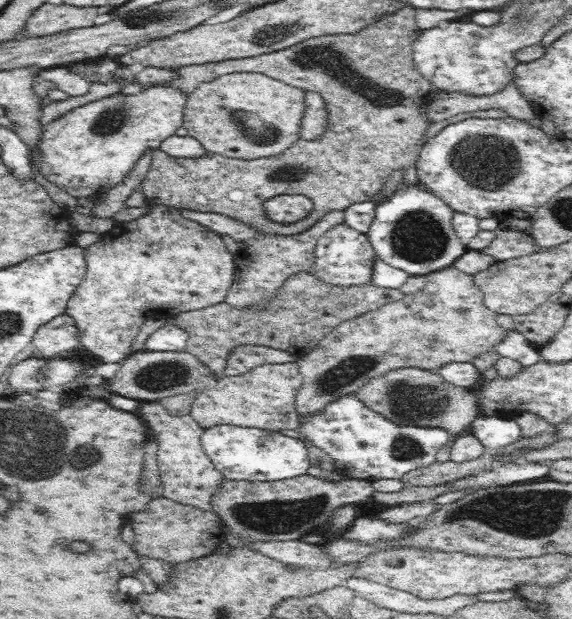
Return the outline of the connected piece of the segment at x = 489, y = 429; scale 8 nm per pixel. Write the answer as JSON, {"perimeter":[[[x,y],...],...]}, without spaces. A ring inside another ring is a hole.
{"perimeter":[[[479,416],[470,423],[469,435],[477,439],[479,445],[483,446],[483,451],[495,452],[514,446],[519,441],[519,428],[515,419],[507,420],[499,417],[481,417]]]}

